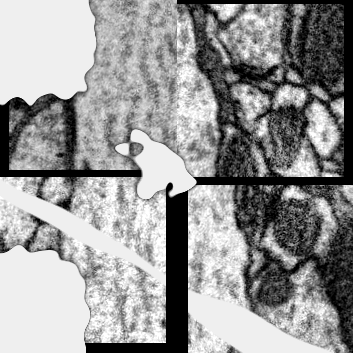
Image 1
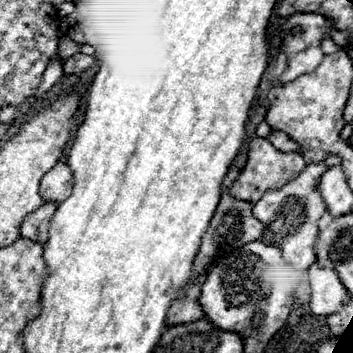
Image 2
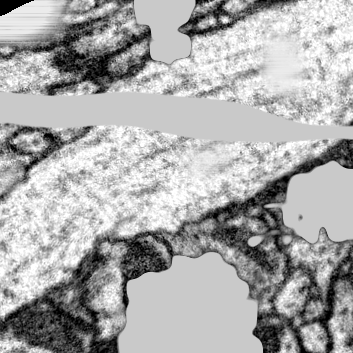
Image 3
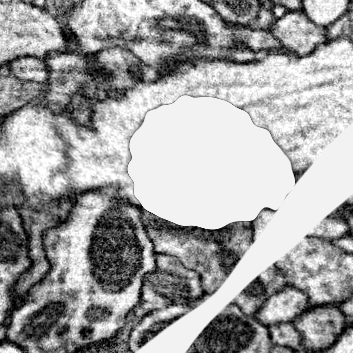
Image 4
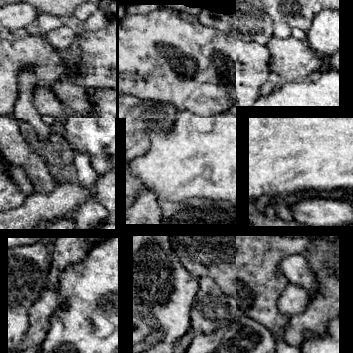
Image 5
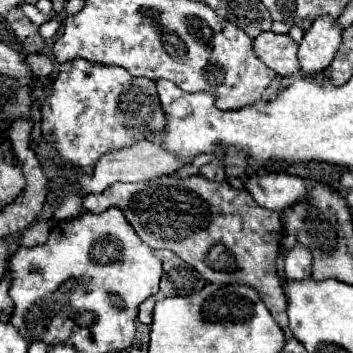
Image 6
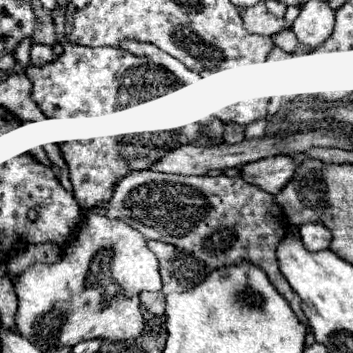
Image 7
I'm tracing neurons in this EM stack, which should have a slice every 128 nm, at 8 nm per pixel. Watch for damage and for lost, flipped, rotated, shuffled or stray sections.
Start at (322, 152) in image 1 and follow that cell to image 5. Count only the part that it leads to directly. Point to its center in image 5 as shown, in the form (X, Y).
(294, 301)

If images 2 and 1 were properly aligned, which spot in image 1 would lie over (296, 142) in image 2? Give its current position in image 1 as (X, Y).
(257, 74)

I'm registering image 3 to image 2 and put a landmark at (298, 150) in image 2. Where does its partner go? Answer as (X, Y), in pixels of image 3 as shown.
(281, 254)

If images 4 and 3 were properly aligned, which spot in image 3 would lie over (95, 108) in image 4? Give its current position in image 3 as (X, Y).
(88, 157)

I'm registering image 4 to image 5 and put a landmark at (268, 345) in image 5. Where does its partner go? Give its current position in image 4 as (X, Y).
(269, 331)

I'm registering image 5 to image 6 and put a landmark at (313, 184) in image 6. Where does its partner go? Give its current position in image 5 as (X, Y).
(344, 194)

